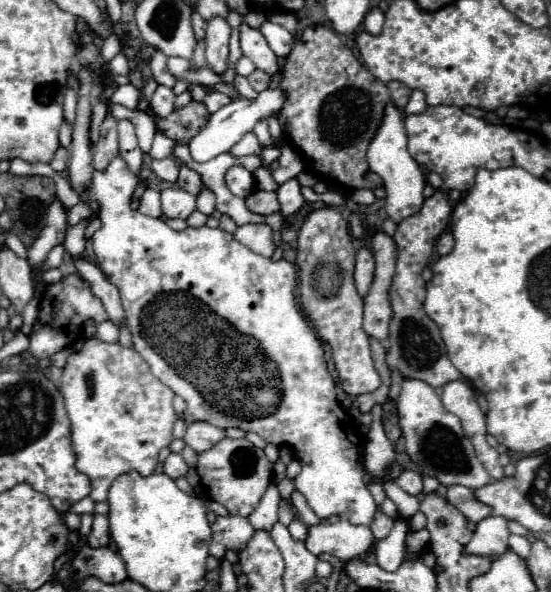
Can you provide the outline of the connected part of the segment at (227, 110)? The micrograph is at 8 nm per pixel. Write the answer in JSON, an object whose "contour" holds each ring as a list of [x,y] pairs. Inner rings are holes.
{"contour":[[[266,89],[262,93],[258,93],[258,97],[254,101],[248,101],[248,99],[234,99],[232,103],[224,105],[222,109],[218,109],[216,113],[210,115],[206,127],[202,127],[202,131],[190,141],[190,155],[194,161],[202,163],[202,161],[208,161],[220,153],[226,153],[230,151],[230,147],[234,143],[238,143],[246,133],[252,131],[252,127],[256,125],[258,119],[264,119],[264,117],[272,117],[276,115],[280,109],[282,109],[282,103],[284,103],[284,95],[282,95],[282,89]]]}

